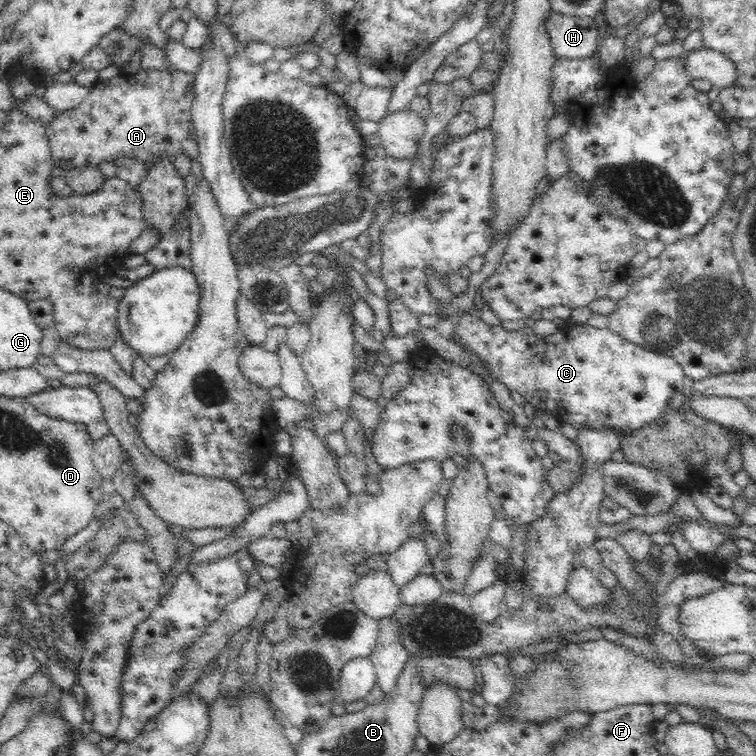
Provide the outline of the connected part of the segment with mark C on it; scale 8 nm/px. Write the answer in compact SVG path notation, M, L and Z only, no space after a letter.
M466 312L455 331L474 353L488 362L488 370L496 373L498 380L510 391L523 395L535 410L546 410L558 422L570 424L577 430L582 426L598 430L620 430L624 436L656 421L668 408L670 398L682 393L686 376L674 358L624 341L609 328L598 329L584 323L571 329L565 323L556 334L541 340L536 338L532 329L531 324L528 324L510 333L500 324L490 326L481 318Z

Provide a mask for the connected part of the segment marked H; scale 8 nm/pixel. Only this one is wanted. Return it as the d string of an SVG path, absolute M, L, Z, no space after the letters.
M552 12L548 22L546 22L546 29L552 41L552 48L554 54L560 58L590 58L592 54L596 54L600 38L598 36L597 27L599 22L590 17L576 17L568 15L560 15L559 13Z

